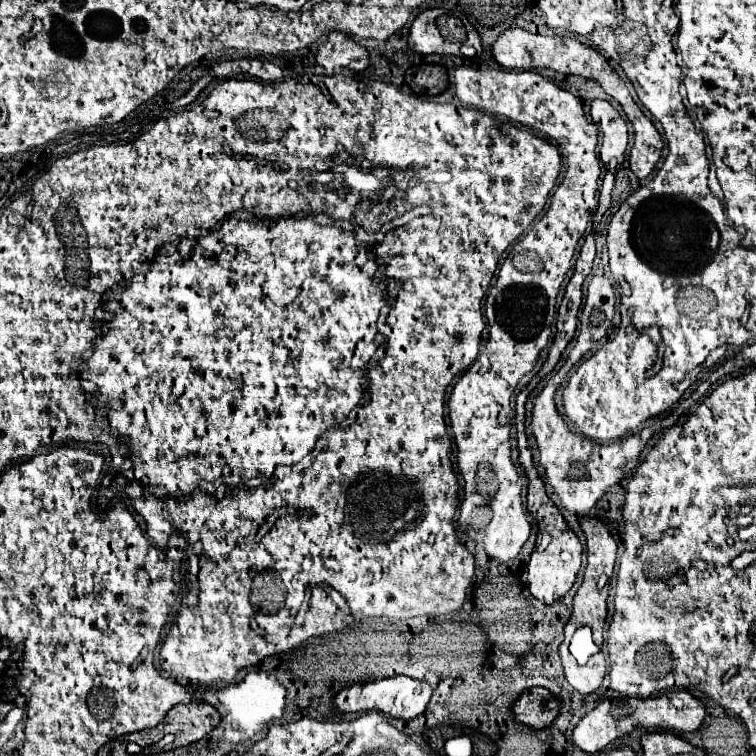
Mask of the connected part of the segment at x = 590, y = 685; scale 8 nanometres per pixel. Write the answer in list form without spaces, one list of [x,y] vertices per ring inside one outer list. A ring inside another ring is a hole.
[[[569,636],[559,646],[559,656],[561,656],[561,662],[563,662],[567,682],[581,694],[595,692],[601,686],[601,680],[605,676],[605,658],[603,658],[603,654],[597,654],[597,656],[593,656],[593,660],[589,660],[589,664],[579,666],[567,648],[569,648]]]

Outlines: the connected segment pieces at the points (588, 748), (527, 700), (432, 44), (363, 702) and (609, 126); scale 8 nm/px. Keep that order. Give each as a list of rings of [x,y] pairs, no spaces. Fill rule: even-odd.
[[[607,698],[579,720],[579,724],[573,728],[571,740],[581,750],[593,754],[613,740],[611,734],[611,700]]]
[[[531,688],[513,702],[511,712],[515,722],[541,730],[555,720],[559,712],[559,700],[545,688]]]
[[[427,8],[415,18],[409,30],[409,46],[415,52],[459,52],[461,48],[459,42],[449,42],[439,34],[435,20],[441,14],[455,14],[455,12],[445,8]]]
[[[393,676],[393,678],[383,678],[383,680],[375,680],[375,682],[367,682],[367,684],[353,684],[349,688],[343,688],[333,698],[333,706],[344,713],[359,712],[359,710],[379,710],[379,712],[393,716],[393,718],[411,720],[411,718],[423,714],[429,698],[431,698],[429,684],[413,680],[409,676]]]
[[[593,100],[591,104],[591,118],[595,126],[603,132],[600,147],[601,160],[607,168],[619,168],[628,145],[628,129],[621,114],[613,108],[607,100]]]

